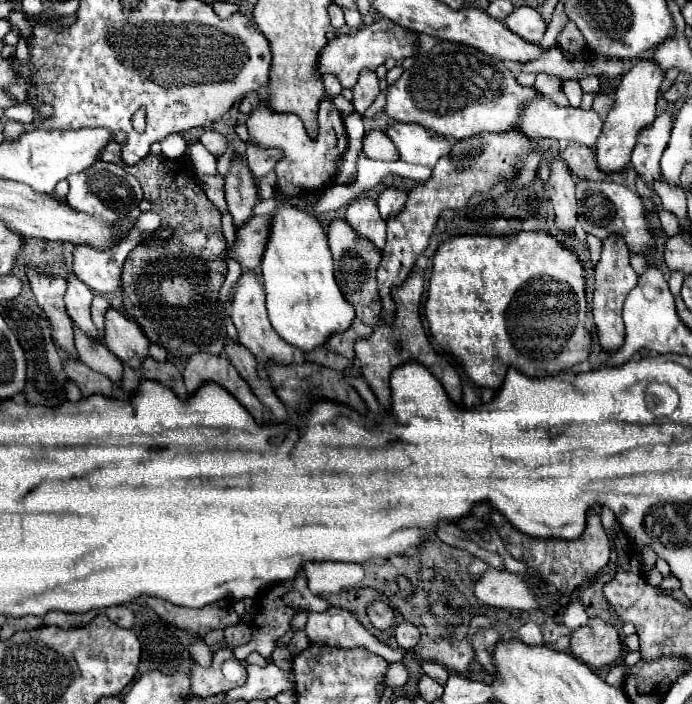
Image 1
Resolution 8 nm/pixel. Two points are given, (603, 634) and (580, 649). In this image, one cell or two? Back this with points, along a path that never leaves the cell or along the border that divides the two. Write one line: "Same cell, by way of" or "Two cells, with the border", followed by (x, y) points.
Same cell, by way of (595, 645)

